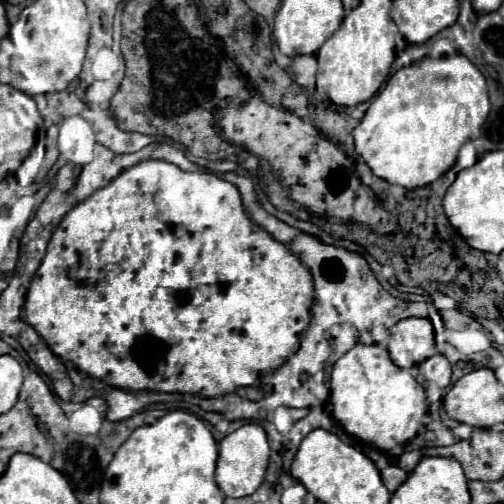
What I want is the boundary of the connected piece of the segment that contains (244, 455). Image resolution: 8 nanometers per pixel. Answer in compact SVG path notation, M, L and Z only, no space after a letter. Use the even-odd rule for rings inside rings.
M247 423L219 441L215 481L225 497L247 497L255 493L257 487L263 483L267 463L269 463L269 443L263 427L257 423Z

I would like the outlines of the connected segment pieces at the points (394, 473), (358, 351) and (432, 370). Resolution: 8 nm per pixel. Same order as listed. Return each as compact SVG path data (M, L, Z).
M389 465L389 467L381 469L381 479L383 479L385 487L389 489L389 493L393 493L407 479L407 473L397 465Z
M357 343L333 365L332 416L349 435L381 451L403 445L419 433L429 407L425 389L415 378L416 370L397 367L385 347Z
M433 355L427 361L423 361L419 365L419 373L441 389L445 389L451 383L451 363L443 355Z

